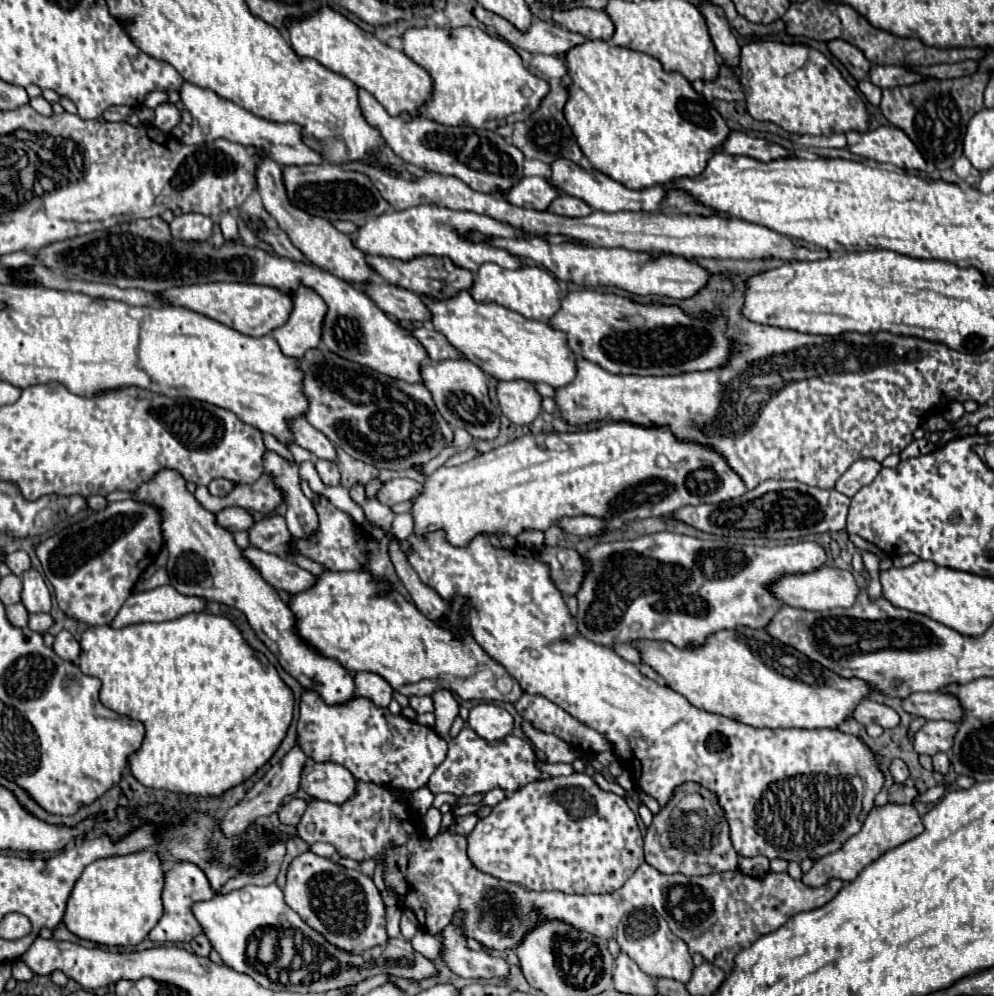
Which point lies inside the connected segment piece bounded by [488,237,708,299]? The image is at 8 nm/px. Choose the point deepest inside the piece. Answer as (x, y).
(676, 277)

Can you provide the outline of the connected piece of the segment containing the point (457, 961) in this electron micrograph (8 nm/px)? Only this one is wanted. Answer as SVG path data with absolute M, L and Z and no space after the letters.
M456 911L452 921L442 929L442 959L452 973L466 979L490 979L506 977L508 963L500 957L492 957L484 951L472 951L466 947L464 911Z

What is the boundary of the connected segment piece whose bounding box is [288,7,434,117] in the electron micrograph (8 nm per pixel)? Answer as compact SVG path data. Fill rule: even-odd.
M330 7L316 11L304 21L290 23L288 33L292 49L300 57L312 57L326 69L348 77L358 87L372 93L392 117L398 117L402 113L418 117L420 107L426 105L432 97L432 77L418 63L414 63L406 53L380 43L372 33L362 31L358 25L332 11Z

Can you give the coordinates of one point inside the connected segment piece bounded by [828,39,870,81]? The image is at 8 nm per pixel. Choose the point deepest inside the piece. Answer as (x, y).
(852, 58)

